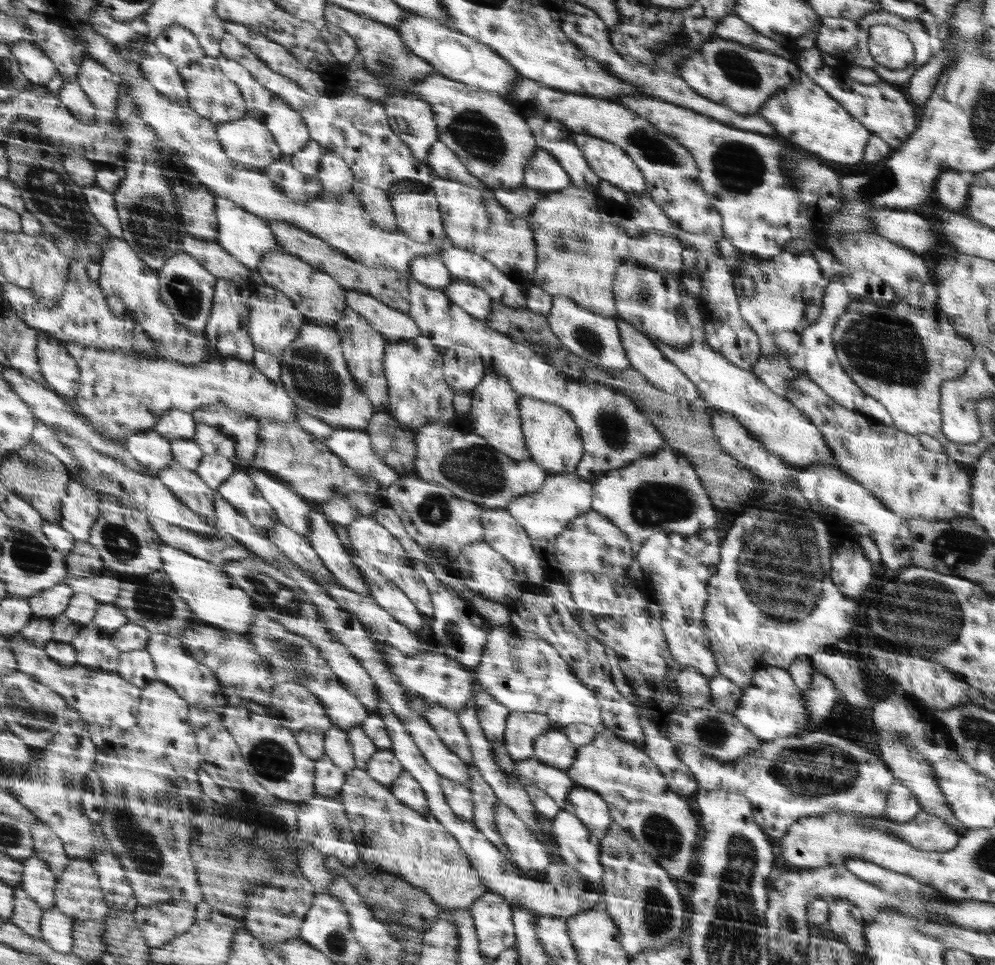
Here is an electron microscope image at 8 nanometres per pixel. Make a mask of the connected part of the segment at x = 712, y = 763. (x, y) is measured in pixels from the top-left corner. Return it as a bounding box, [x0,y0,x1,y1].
[675,730,896,839]

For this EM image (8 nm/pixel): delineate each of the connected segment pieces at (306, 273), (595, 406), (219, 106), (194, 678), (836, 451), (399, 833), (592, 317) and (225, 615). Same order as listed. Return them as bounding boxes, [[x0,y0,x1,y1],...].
[[257,246,346,327],[408,277,666,483],[182,56,246,124],[147,634,230,708],[787,373,970,521],[341,768,488,910],[546,294,631,370],[162,543,252,634]]

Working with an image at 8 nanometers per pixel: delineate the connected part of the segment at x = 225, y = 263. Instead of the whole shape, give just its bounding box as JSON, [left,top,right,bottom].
[182,233,255,286]

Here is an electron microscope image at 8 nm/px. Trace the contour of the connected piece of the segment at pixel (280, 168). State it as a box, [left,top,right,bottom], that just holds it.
[266,160,323,201]

